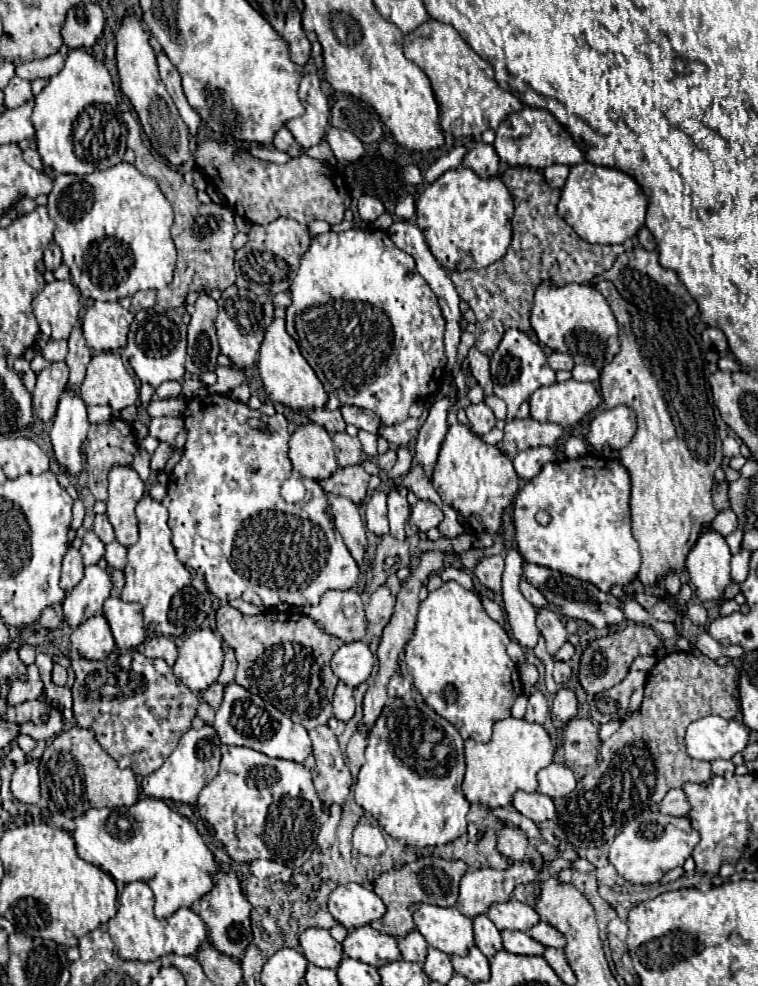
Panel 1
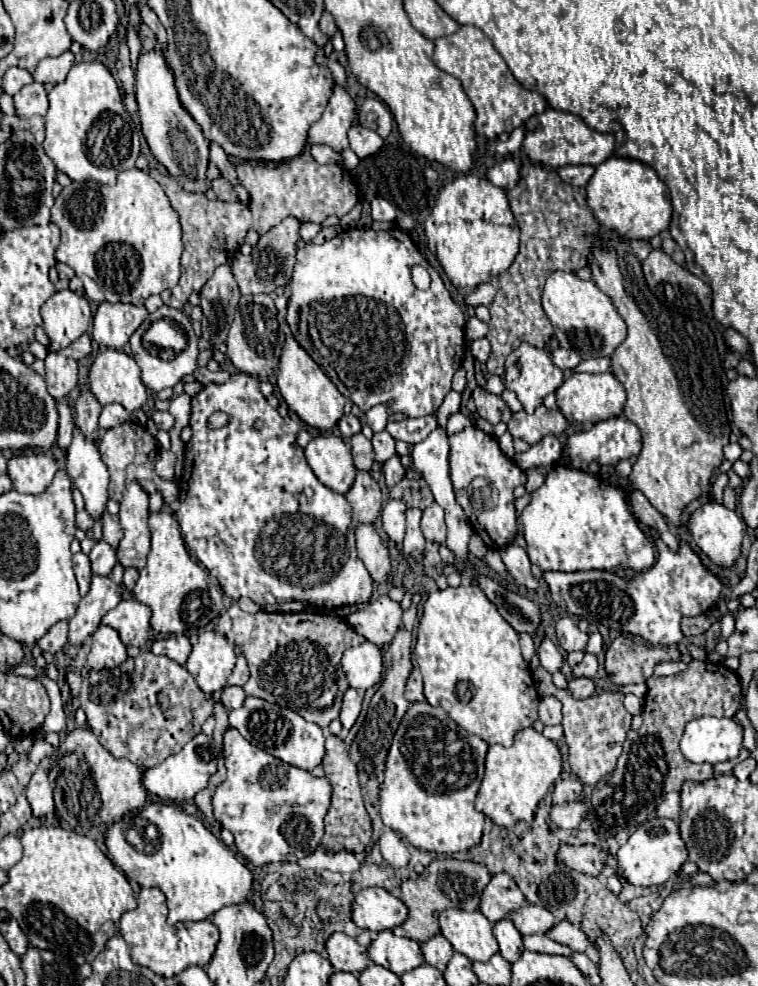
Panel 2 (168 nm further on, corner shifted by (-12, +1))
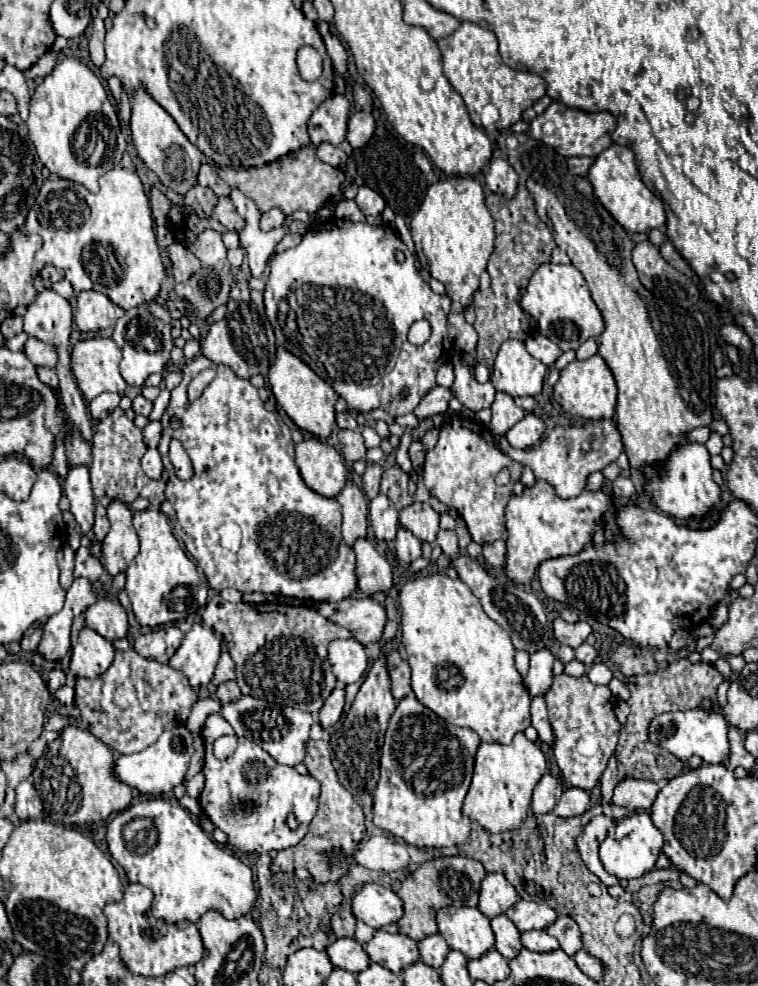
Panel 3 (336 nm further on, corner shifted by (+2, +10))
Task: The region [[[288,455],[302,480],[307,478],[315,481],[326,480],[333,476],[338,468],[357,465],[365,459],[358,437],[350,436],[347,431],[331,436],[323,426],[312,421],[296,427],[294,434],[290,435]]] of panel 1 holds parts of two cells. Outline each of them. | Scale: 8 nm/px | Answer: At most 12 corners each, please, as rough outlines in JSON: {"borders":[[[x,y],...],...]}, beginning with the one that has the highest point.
{"borders":[[[312,421],[290,435],[288,455],[302,480],[340,468],[332,436]],[[332,436],[340,467],[360,464],[365,455],[358,437]]]}

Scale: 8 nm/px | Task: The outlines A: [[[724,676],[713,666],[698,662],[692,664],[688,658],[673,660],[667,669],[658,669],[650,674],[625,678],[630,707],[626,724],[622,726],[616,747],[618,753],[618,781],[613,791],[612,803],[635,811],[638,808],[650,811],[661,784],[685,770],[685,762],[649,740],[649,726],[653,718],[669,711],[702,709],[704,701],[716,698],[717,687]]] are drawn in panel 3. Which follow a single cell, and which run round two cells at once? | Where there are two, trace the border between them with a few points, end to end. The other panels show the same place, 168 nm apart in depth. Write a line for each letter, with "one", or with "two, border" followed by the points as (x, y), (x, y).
A: two, border (618, 781), (625, 777), (632, 777), (648, 779), (660, 784)

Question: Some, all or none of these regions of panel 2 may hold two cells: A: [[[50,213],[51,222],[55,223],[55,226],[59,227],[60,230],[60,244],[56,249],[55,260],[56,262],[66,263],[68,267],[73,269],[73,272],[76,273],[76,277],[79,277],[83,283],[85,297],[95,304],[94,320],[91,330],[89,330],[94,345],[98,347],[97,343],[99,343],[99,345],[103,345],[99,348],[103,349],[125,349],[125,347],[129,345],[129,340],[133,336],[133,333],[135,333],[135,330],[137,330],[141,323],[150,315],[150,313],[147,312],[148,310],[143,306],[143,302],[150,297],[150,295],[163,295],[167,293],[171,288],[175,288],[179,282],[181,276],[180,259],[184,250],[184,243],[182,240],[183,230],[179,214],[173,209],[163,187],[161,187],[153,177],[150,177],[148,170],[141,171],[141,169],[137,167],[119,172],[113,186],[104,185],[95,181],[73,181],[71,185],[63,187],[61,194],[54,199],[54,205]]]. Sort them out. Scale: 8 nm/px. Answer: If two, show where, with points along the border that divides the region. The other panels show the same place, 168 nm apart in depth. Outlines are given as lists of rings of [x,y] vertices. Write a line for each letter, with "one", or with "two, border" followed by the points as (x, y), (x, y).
A: two, border (95, 305), (103, 300), (108, 300), (110, 302), (130, 302), (142, 306)

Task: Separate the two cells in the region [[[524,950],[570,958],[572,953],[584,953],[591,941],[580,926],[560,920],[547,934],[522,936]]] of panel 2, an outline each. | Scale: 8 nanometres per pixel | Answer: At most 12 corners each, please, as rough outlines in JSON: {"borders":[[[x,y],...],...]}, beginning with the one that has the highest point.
{"borders":[[[564,920],[547,937],[578,953],[591,943],[580,926]],[[547,934],[522,936],[524,950],[570,958],[573,950]]]}

